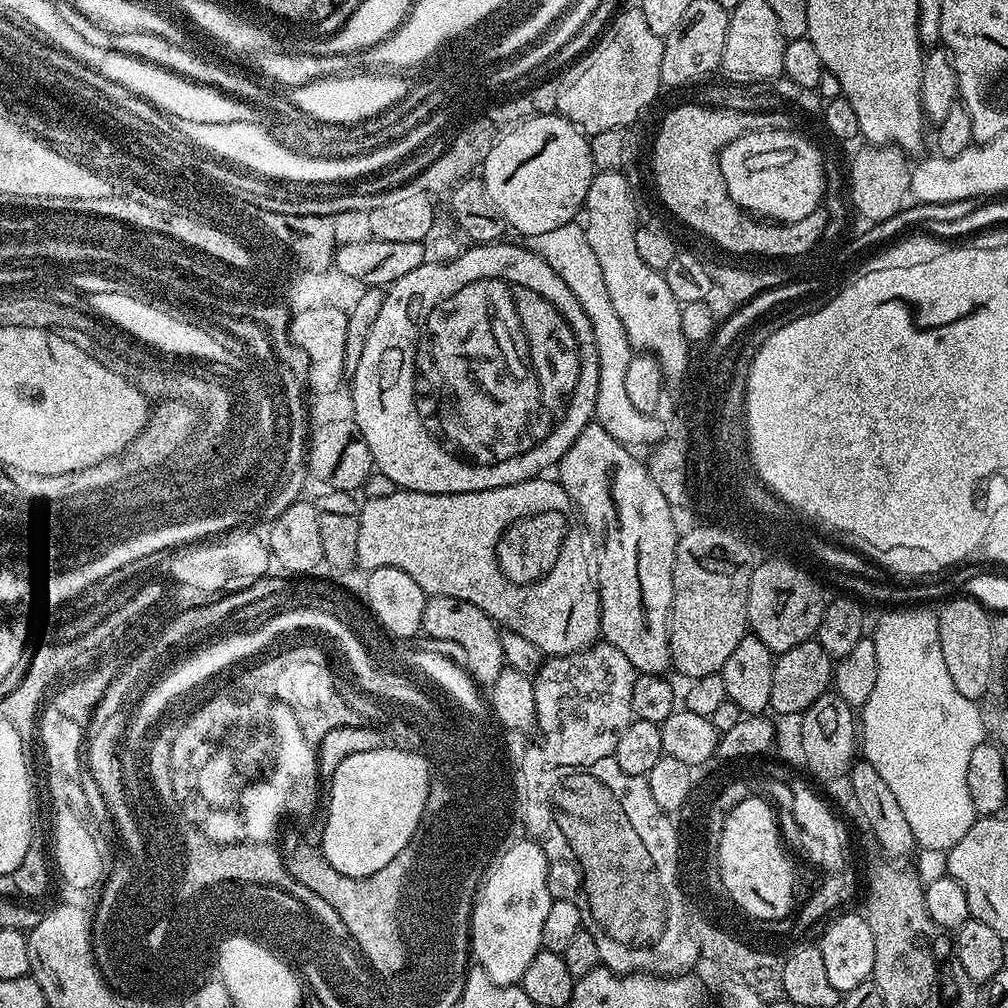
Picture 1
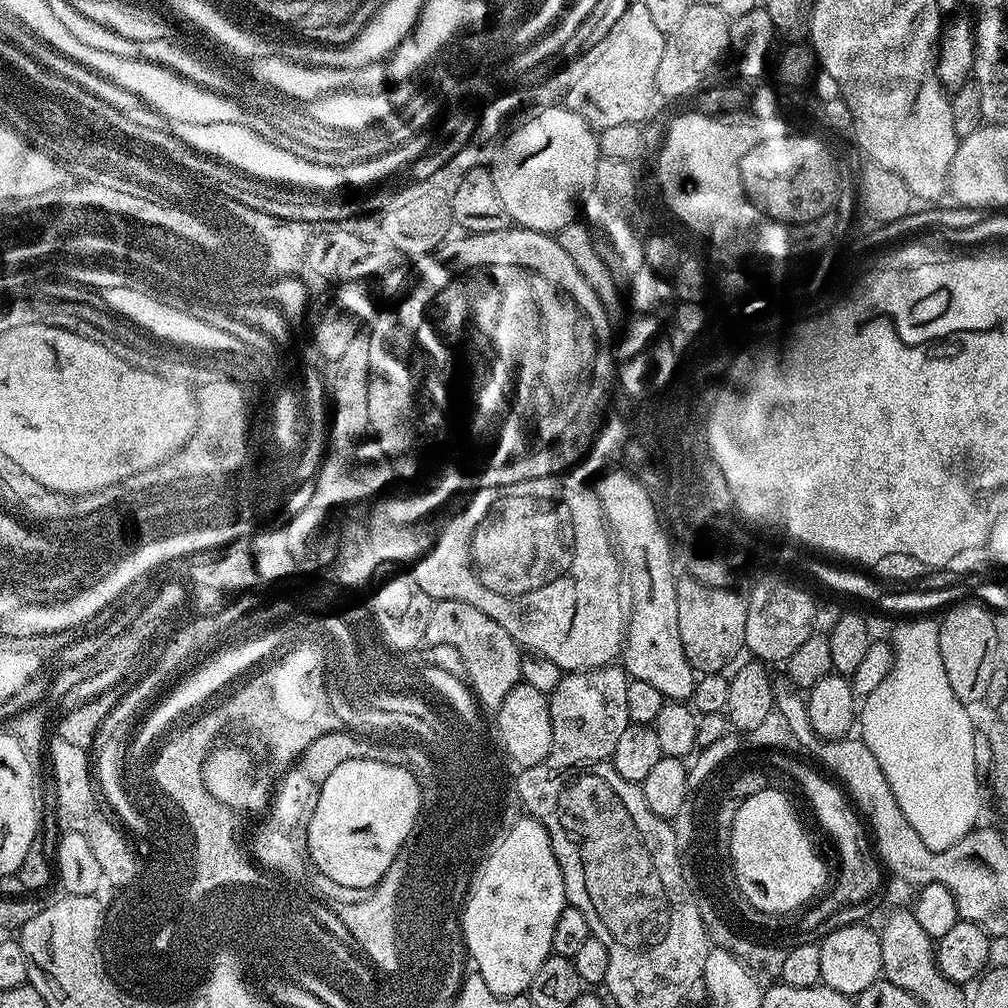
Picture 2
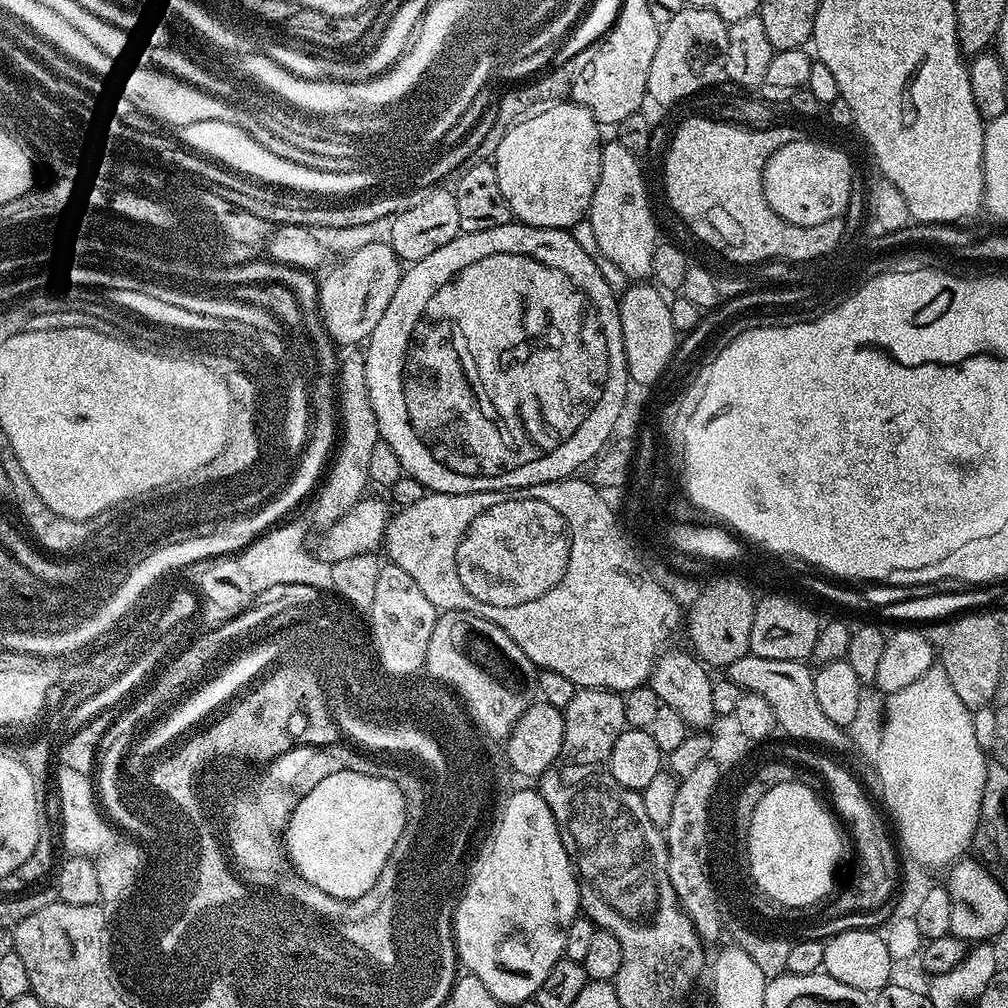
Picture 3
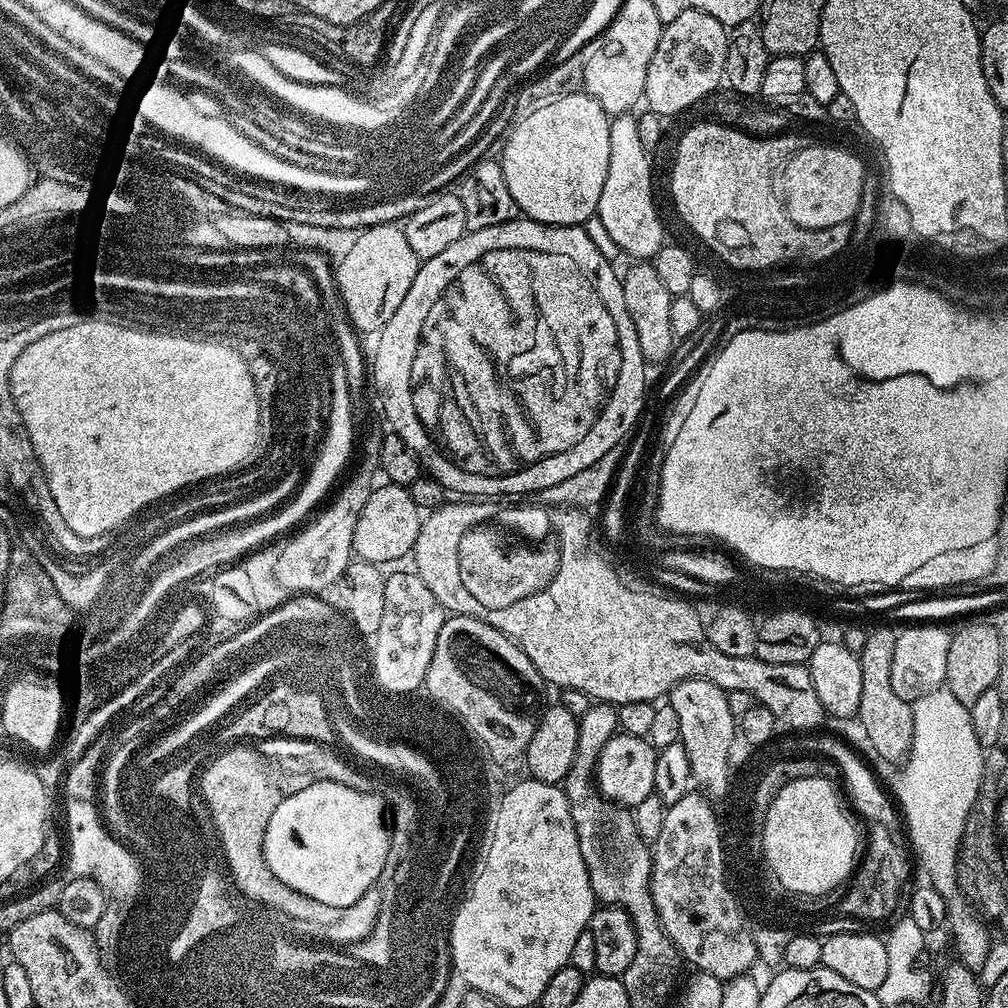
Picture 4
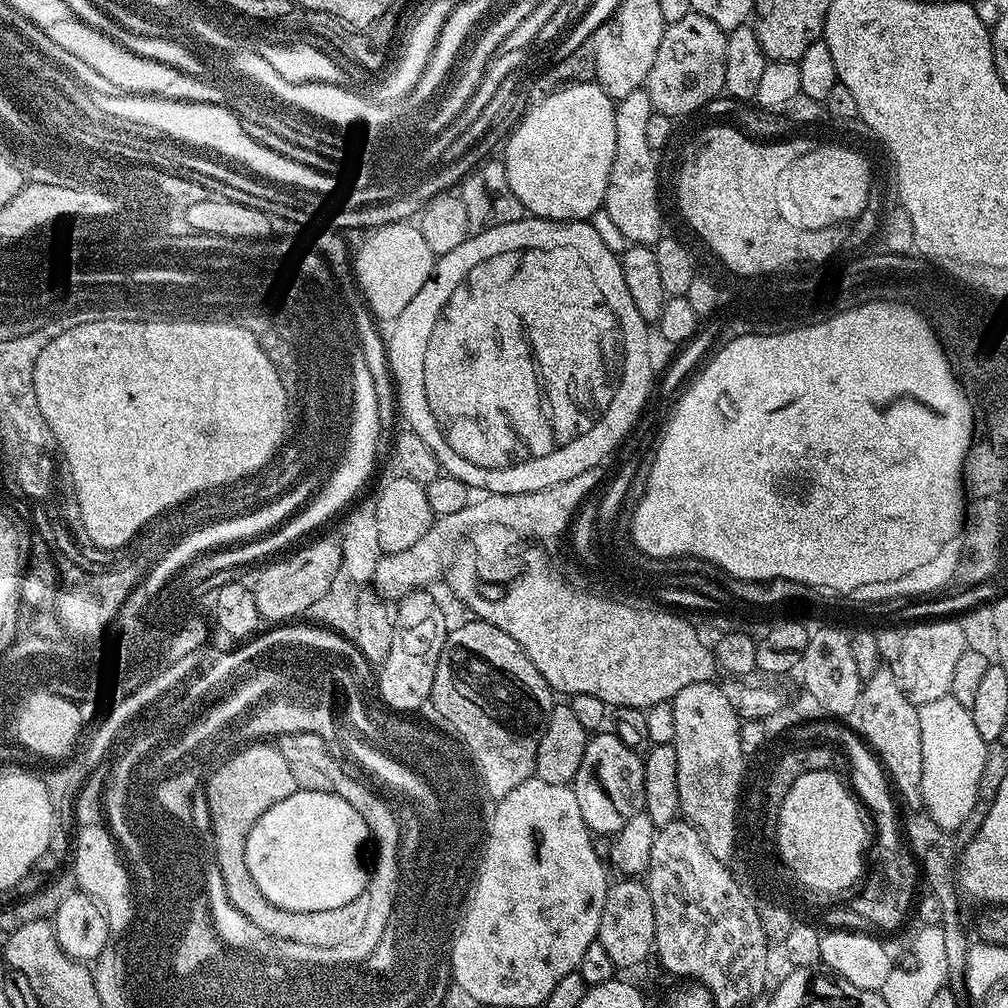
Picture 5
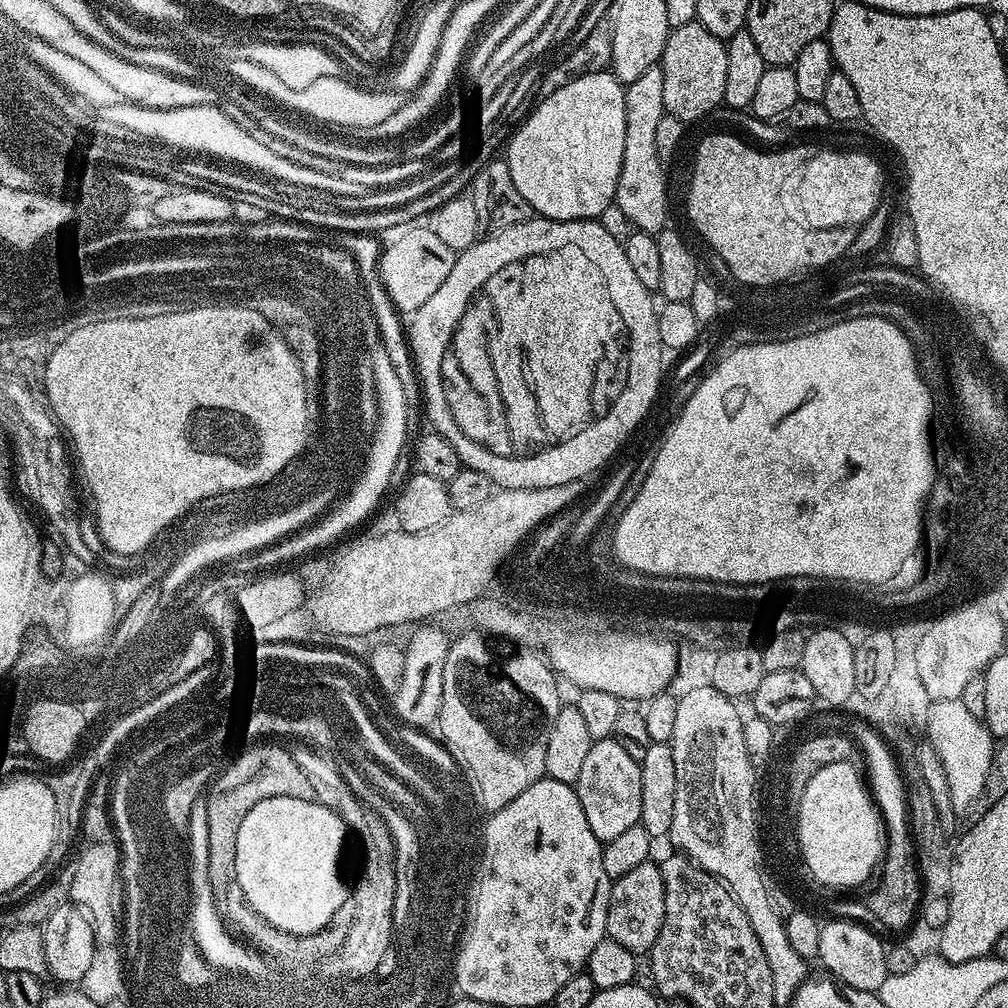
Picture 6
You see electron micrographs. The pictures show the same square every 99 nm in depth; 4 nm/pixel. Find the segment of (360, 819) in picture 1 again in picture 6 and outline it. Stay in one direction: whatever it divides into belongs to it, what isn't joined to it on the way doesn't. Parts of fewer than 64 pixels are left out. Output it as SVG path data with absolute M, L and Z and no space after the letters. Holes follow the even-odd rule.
M290 795L266 798L266 802L258 802L258 806L242 818L236 843L238 886L242 886L242 894L248 899L248 905L262 914L262 918L266 918L268 925L277 933L306 936L331 925L335 912L350 893L347 887L344 889L344 880L340 877L344 832L346 836L344 819L334 810Z

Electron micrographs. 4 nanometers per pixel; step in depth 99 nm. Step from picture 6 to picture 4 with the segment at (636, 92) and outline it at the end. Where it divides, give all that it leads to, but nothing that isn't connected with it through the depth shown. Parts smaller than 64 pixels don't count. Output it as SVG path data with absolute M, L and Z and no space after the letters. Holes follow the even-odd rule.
M625 114L610 120L610 166L606 182L602 182L602 198L598 198L596 216L604 232L633 261L648 262L666 242L666 224L656 212L650 182L650 152L638 138L636 116Z

